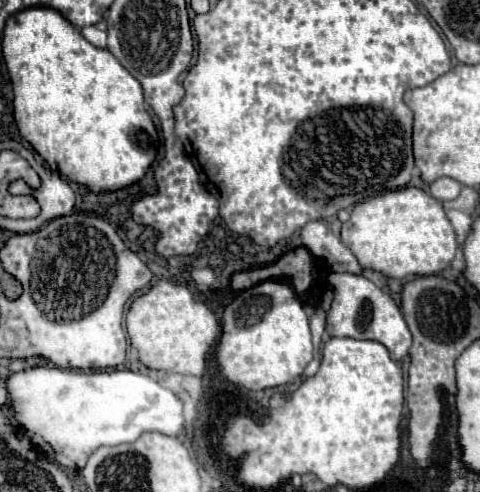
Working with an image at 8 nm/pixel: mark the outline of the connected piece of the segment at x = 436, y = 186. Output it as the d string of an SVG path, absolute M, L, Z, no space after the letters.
M438 178L430 184L430 194L440 202L446 202L446 200L454 200L460 194L460 188L462 186L452 178Z

